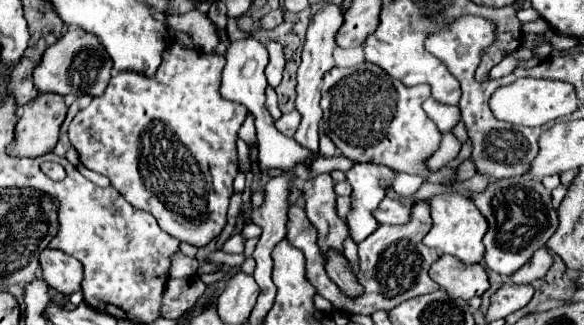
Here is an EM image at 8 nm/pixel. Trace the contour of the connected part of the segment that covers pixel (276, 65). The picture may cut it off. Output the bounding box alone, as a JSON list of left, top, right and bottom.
[265,42,285,88]

